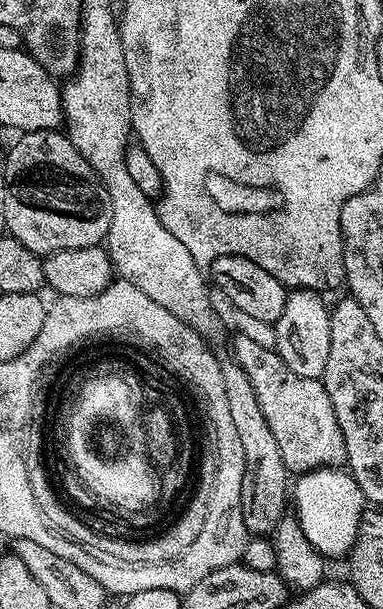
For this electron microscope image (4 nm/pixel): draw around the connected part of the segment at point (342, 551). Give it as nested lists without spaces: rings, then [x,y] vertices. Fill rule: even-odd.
[[[342,468],[314,469],[308,473],[298,474],[294,478],[293,516],[299,520],[301,531],[305,531],[305,539],[313,543],[313,547],[324,559],[346,558],[350,554],[353,543],[357,539],[359,520],[364,512],[365,498],[361,487],[357,487],[350,472]]]

